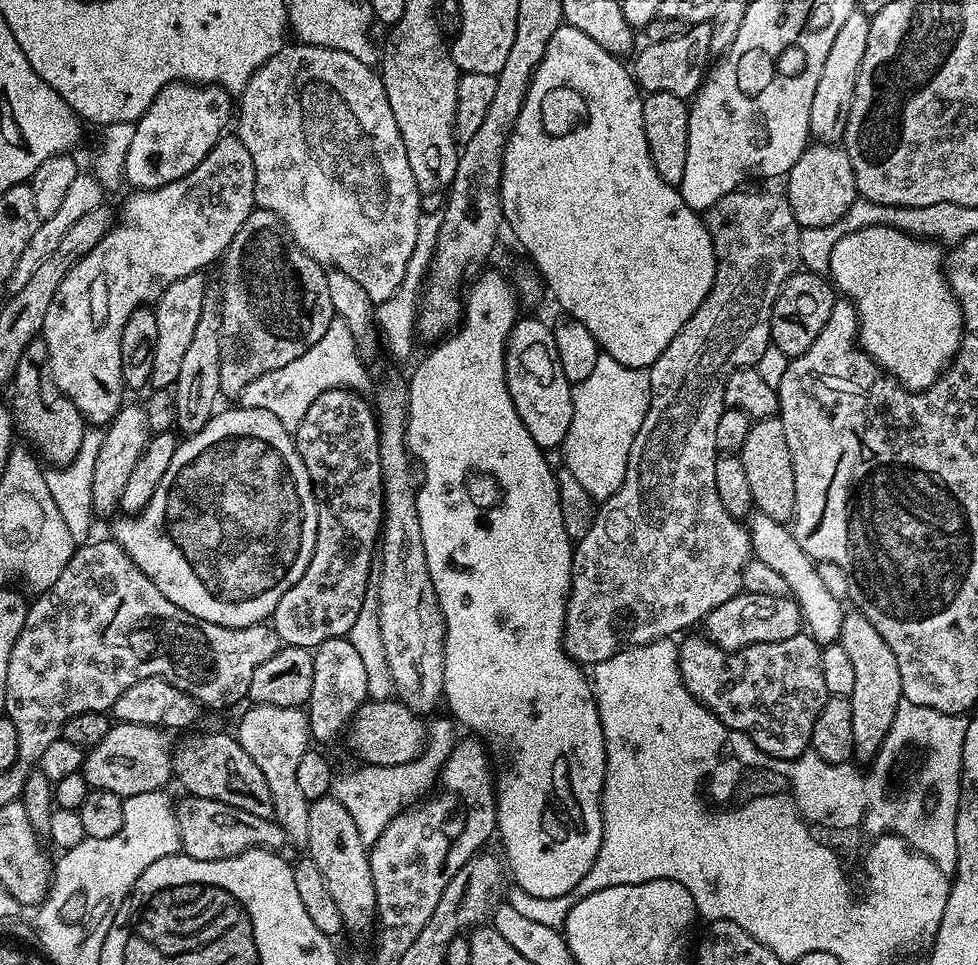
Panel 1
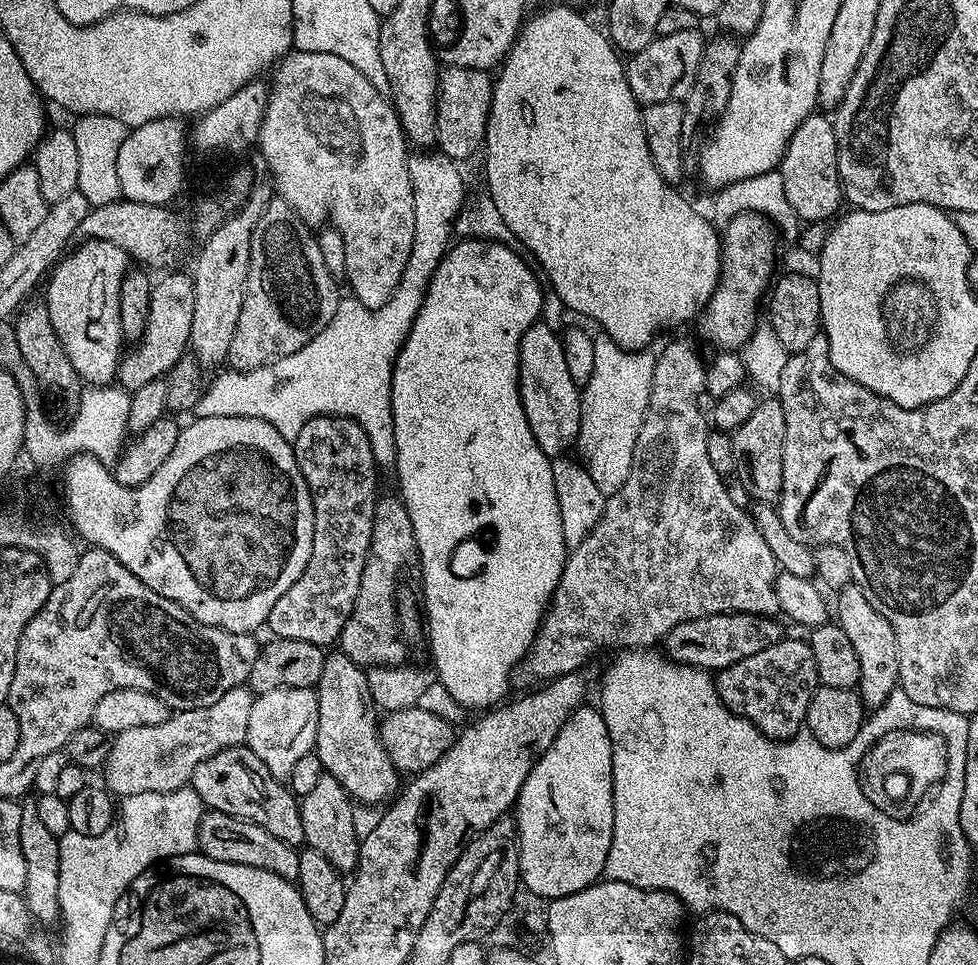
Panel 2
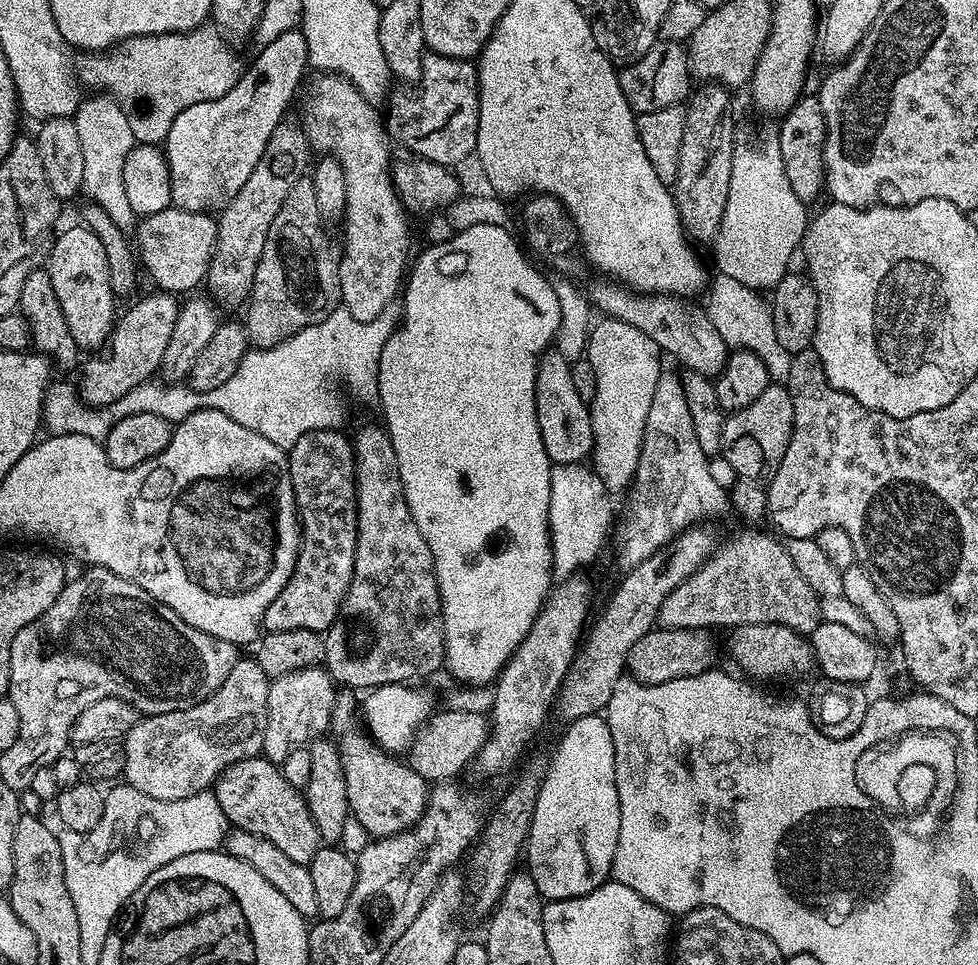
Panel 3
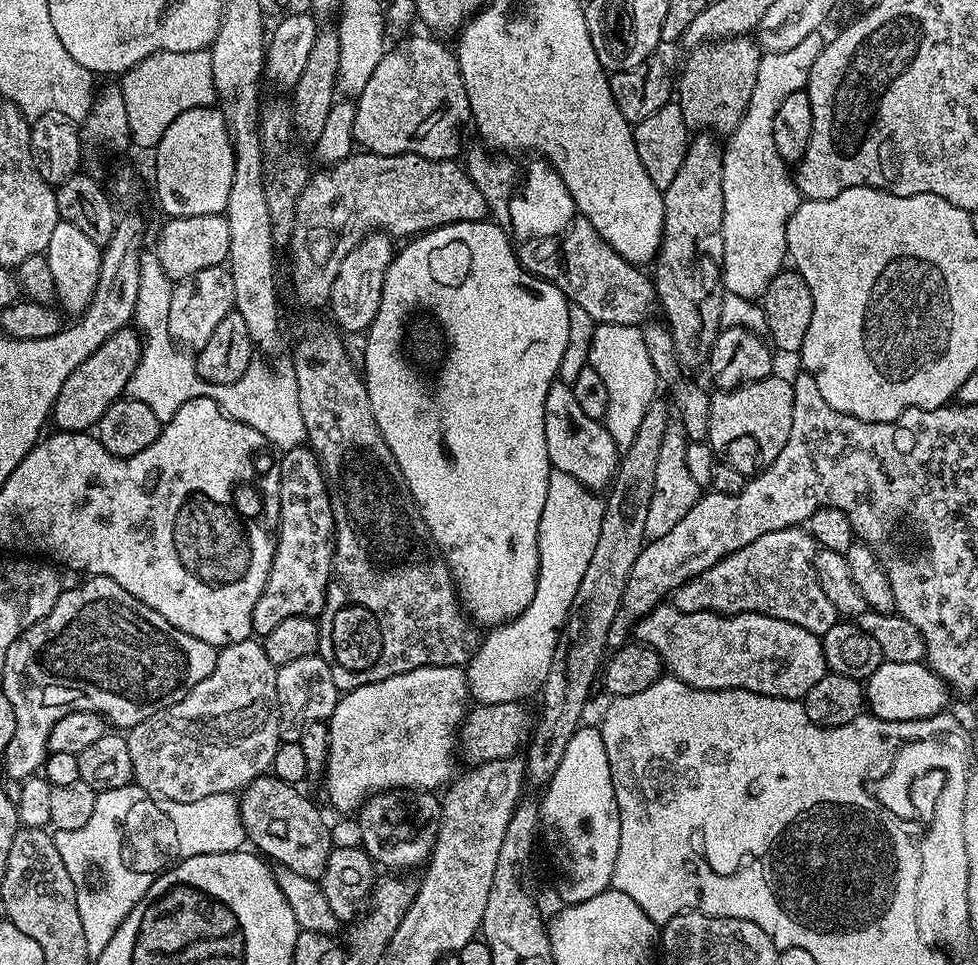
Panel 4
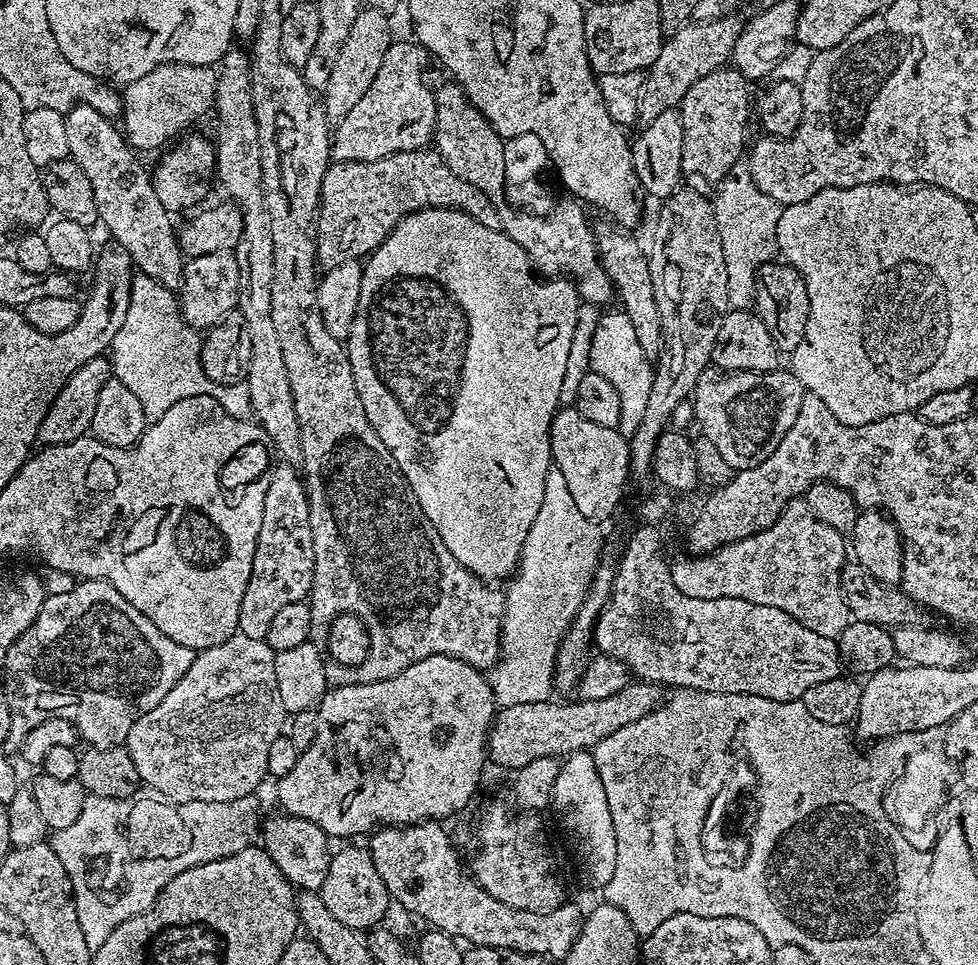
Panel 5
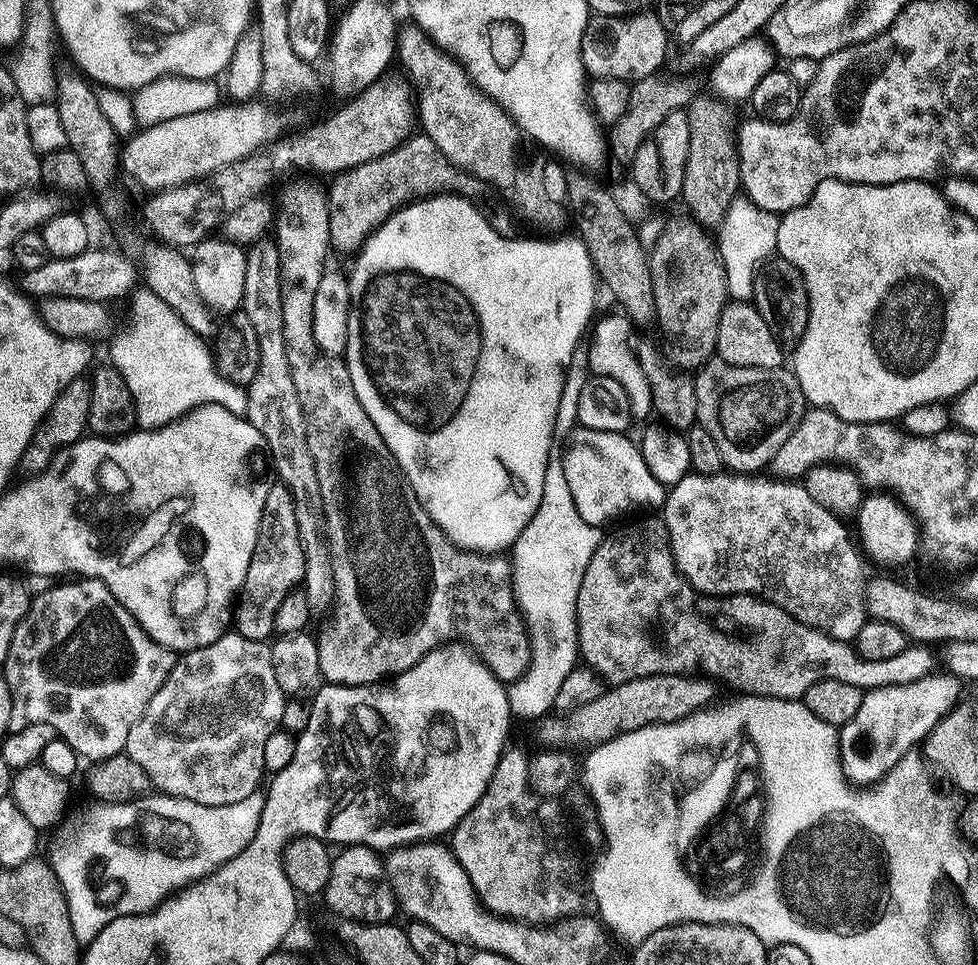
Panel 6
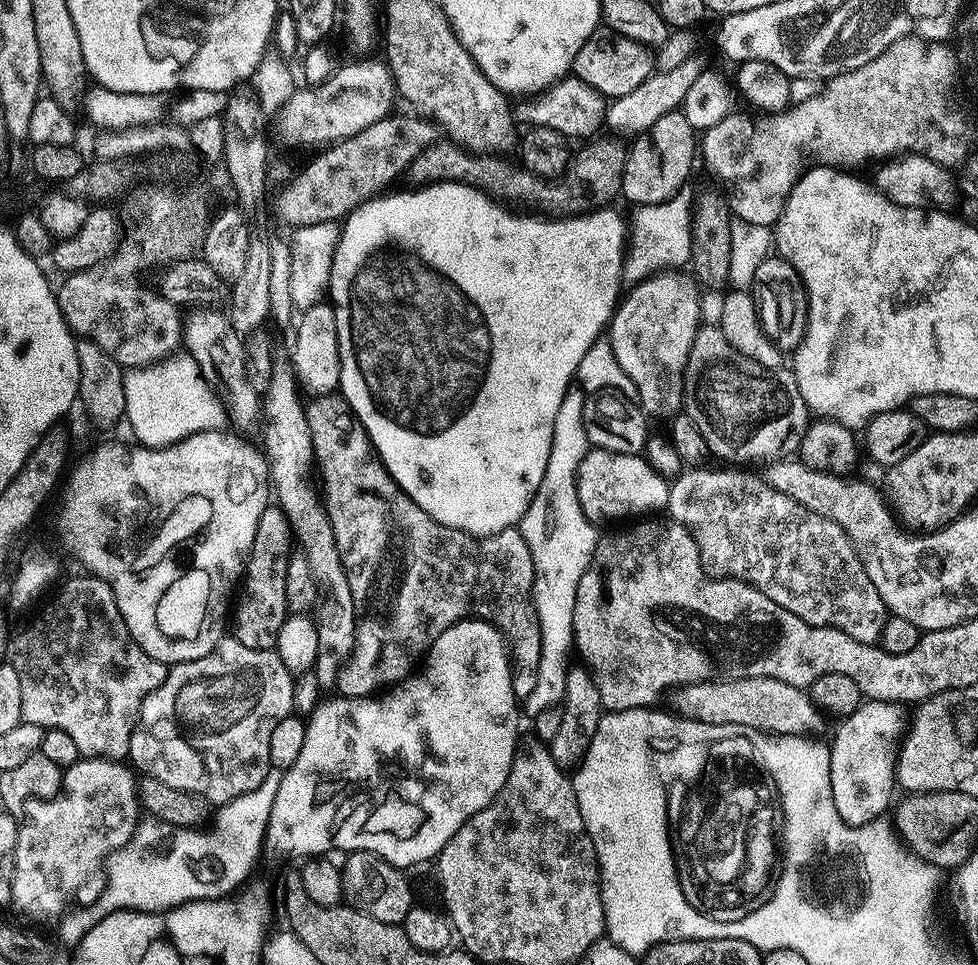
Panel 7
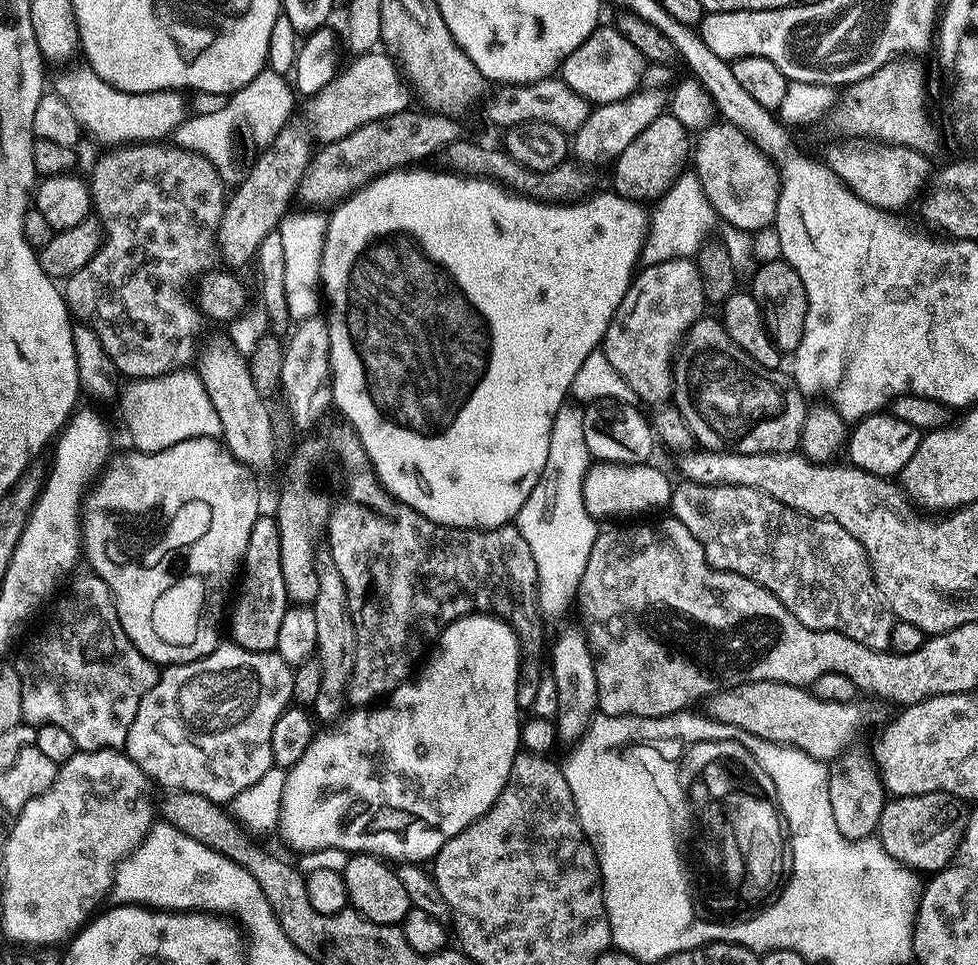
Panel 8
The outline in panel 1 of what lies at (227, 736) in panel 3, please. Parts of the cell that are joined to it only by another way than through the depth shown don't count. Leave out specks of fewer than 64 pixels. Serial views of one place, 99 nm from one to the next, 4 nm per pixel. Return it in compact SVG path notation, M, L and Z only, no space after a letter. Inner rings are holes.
M113 723L106 738L87 749L82 775L89 789L110 790L122 798L161 791L165 787L163 784L168 779L171 781L174 776L174 756L170 748L168 752L164 736L165 733L159 728Z

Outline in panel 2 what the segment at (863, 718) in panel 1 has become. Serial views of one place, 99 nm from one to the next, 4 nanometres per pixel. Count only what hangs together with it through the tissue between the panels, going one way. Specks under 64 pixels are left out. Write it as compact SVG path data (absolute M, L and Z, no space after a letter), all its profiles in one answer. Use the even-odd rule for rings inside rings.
M850 583L845 588L835 593L834 616L842 630L846 630L846 638L854 645L854 651L858 654L858 670L860 671L860 682L858 691L860 700L864 703L865 709L875 710L884 705L886 698L897 691L900 675L898 666L898 642L894 638L894 626L870 606L870 598L857 584Z

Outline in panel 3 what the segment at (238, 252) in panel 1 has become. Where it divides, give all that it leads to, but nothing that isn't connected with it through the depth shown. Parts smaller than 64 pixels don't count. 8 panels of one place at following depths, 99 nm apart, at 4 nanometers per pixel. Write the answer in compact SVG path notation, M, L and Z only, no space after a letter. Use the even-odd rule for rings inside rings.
M311 179L294 182L286 194L270 230L266 246L258 258L250 299L247 301L249 345L269 348L306 326L322 322L331 312L341 307L340 257L342 248L332 241L323 220L320 219L318 198Z

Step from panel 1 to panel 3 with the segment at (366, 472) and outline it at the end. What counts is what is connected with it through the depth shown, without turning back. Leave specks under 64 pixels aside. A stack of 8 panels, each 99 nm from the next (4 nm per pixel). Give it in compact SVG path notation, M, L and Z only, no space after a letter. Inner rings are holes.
M323 428L322 430L307 432L306 434L302 434L302 438L298 438L298 442L294 442L292 448L287 449L290 482L294 490L296 511L302 529L300 552L296 556L296 569L290 574L286 586L282 586L278 598L274 598L274 602L270 602L270 606L266 610L264 623L262 625L264 632L277 632L278 630L314 630L315 632L323 634L328 631L329 626L337 623L338 617L341 615L344 595L350 586L350 578L354 574L354 554L356 553L356 453L354 451L353 441L349 439L349 437L347 440L342 433L343 431L334 428Z

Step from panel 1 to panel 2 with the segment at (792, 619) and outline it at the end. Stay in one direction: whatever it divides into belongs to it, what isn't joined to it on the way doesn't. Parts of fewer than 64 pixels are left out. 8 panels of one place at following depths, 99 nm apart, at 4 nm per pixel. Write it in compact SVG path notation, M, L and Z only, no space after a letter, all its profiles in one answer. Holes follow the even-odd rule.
M749 612L694 618L667 632L662 641L662 652L667 659L675 660L677 664L691 664L701 670L728 668L734 662L742 662L742 658L750 658L750 654L758 654L758 650L766 650L766 646L777 644L782 639L778 621L770 616L755 616Z

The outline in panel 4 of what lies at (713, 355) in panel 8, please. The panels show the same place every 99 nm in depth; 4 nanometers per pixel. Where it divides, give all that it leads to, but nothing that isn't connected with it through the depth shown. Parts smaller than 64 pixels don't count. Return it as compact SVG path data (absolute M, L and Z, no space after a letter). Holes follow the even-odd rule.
M779 374L762 378L758 382L750 382L741 388L716 390L711 393L709 430L706 443L723 463L734 466L745 478L751 478L762 472L782 454L782 446L786 446L786 438L790 438L790 426L794 418L794 390L792 380L783 380Z

